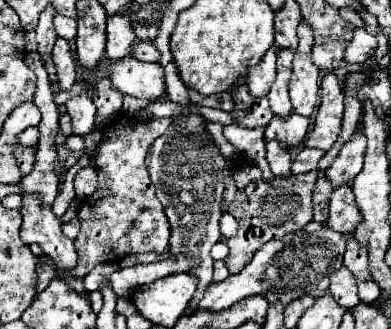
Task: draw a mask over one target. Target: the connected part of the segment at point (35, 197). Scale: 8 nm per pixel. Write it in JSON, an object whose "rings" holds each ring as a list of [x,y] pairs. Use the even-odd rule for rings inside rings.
{"rings":[[[24,192],[24,194],[22,194],[22,210],[20,210],[20,214],[22,214],[22,228],[20,228],[20,238],[22,238],[22,242],[26,242],[26,244],[39,244],[40,248],[42,248],[42,252],[44,252],[46,256],[50,256],[50,258],[56,262],[58,270],[62,270],[62,272],[66,274],[66,276],[64,276],[64,282],[68,282],[78,294],[82,294],[84,298],[88,298],[88,292],[84,290],[82,280],[76,280],[76,278],[70,276],[70,274],[72,274],[72,268],[76,266],[78,254],[76,254],[76,250],[74,250],[74,242],[62,234],[62,228],[60,228],[62,222],[54,216],[52,208],[50,208],[50,206],[42,206],[42,196],[40,196],[40,194]]]}

